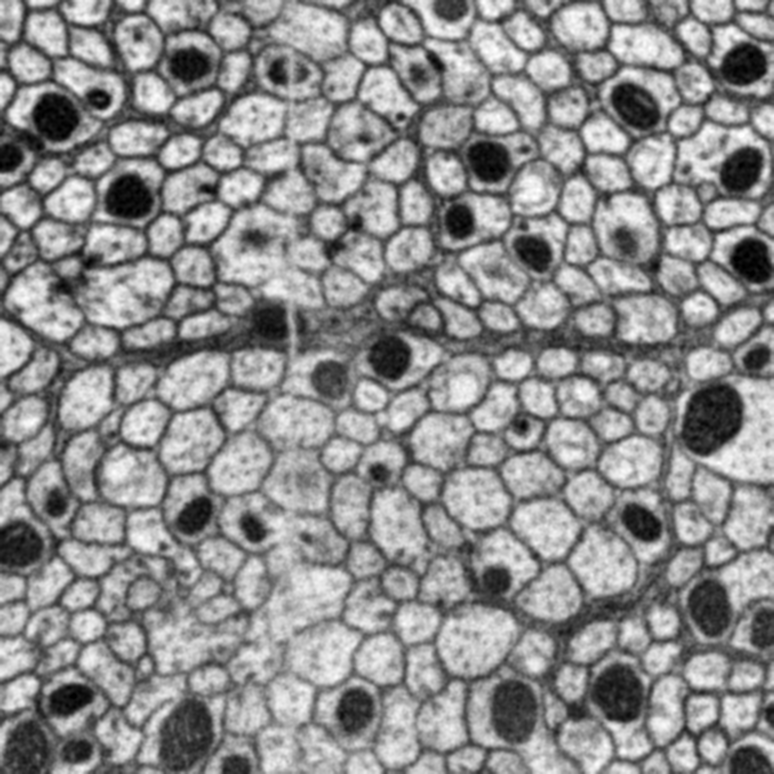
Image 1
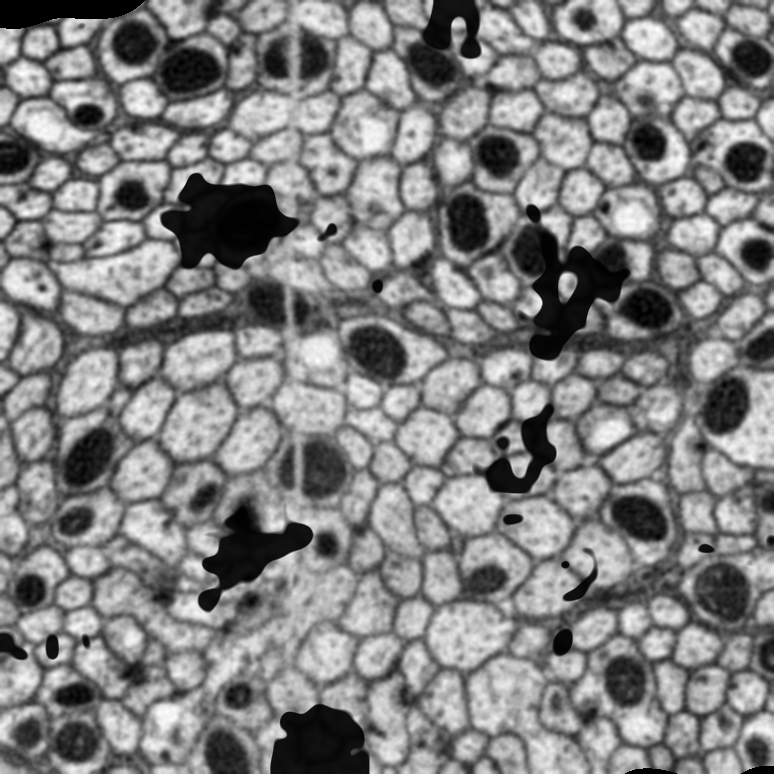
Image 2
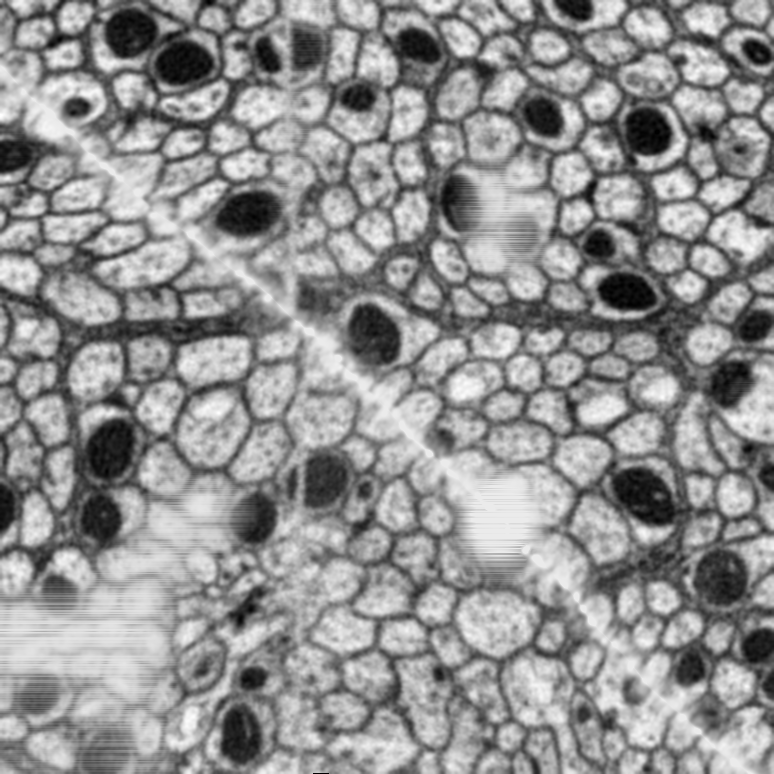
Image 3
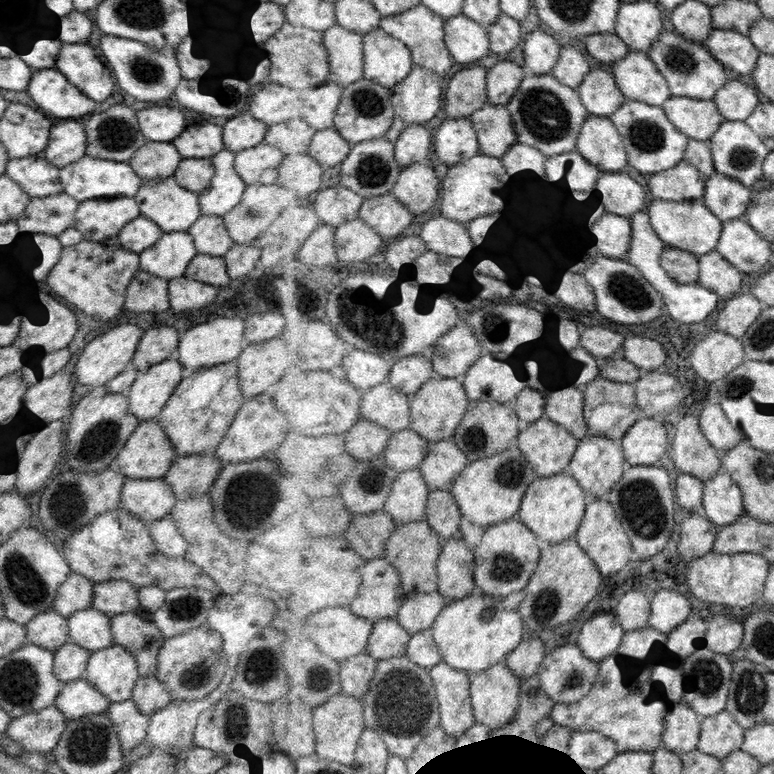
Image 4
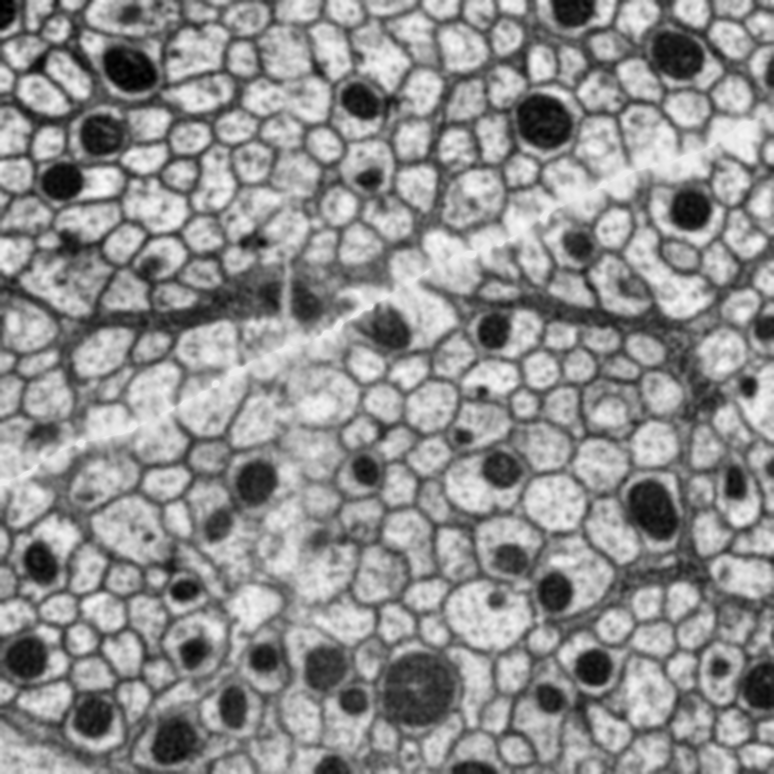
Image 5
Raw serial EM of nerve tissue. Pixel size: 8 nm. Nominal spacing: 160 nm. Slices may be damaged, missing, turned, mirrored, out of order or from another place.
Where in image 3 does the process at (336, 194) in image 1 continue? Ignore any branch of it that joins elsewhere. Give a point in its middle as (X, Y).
(331, 152)

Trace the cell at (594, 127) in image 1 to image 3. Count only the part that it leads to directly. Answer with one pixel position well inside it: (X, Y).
(601, 101)

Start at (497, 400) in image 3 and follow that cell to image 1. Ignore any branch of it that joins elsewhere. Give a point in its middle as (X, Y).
(526, 433)

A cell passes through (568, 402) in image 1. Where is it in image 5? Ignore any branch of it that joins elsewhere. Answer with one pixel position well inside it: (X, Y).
(580, 366)

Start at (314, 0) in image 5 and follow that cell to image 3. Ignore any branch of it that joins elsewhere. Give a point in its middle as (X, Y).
(318, 8)

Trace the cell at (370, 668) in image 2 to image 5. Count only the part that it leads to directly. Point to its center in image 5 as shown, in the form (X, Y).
(396, 623)

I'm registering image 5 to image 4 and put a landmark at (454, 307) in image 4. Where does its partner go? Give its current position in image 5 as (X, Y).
(458, 315)

